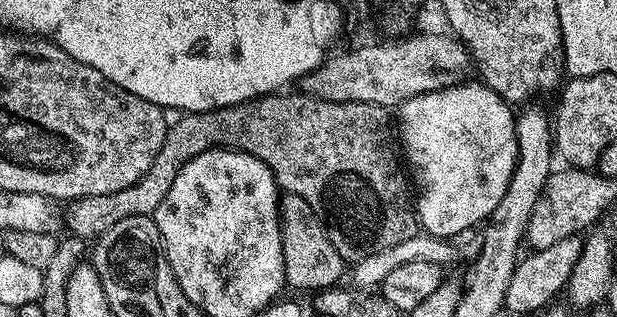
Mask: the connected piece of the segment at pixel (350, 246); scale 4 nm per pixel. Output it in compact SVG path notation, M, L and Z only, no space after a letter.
M265 96L259 100L239 102L236 106L223 106L217 110L181 113L177 117L180 119L169 125L166 140L147 177L130 188L124 188L122 192L73 198L65 205L68 206L64 210L67 233L74 238L95 240L101 238L110 228L114 228L118 220L126 220L126 216L155 215L158 204L162 204L166 192L170 192L170 184L174 184L174 176L178 176L180 169L190 160L194 160L194 156L217 148L244 150L264 161L272 169L281 191L288 193L289 190L290 193L297 194L304 201L301 203L317 214L328 227L328 235L334 248L345 260L359 260L372 253L383 252L386 248L410 240L418 233L414 194L413 191L412 194L408 191L410 178L398 153L394 122L393 119L392 122L388 119L389 107L365 102L327 102L319 96L274 97L278 96Z

